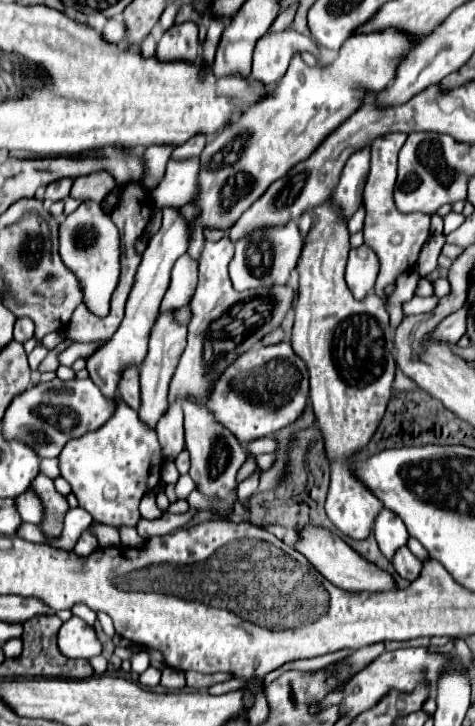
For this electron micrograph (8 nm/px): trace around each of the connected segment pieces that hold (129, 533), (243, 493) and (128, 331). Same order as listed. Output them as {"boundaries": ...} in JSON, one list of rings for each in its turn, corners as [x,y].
{"boundaries":[[[[122,527],[120,529],[120,539],[122,539],[122,545],[124,547],[140,547],[144,541],[142,541],[142,537],[138,535],[138,531],[136,531],[136,527]]],[[[260,467],[254,469],[254,473],[250,477],[246,477],[240,485],[238,485],[238,499],[248,499],[256,489],[258,489],[258,483],[260,483]]],[[[164,209],[164,221],[160,231],[150,237],[146,251],[142,253],[142,263],[138,267],[138,273],[134,277],[132,291],[126,301],[126,315],[114,333],[112,339],[108,339],[88,361],[86,369],[90,373],[90,379],[106,393],[106,397],[114,397],[118,391],[118,373],[126,369],[126,365],[140,365],[142,357],[146,357],[146,345],[150,337],[150,329],[154,327],[154,321],[158,319],[158,307],[160,301],[170,285],[170,273],[178,257],[186,253],[186,241],[188,241],[188,229],[186,219],[178,215],[178,209]]]]}

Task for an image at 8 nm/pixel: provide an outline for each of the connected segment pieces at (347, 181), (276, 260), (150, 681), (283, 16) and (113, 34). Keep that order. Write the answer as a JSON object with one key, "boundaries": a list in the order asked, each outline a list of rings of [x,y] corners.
{"boundaries":[[[[370,149],[356,151],[350,161],[344,165],[340,181],[332,193],[332,201],[342,205],[342,213],[346,213],[346,221],[358,211],[362,205],[362,189],[370,169]]],[[[290,221],[284,227],[270,227],[256,233],[250,233],[248,237],[240,239],[236,243],[236,253],[230,263],[230,279],[234,289],[246,291],[254,287],[270,287],[270,285],[286,285],[290,281],[290,273],[298,263],[298,257],[302,253],[304,239],[298,231],[298,225]]],[[[148,667],[142,675],[140,675],[140,683],[144,685],[144,687],[156,687],[158,683],[160,683],[160,669],[154,669],[154,667]]],[[[298,1],[294,2],[288,9],[281,12],[278,17],[276,17],[276,21],[272,23],[272,27],[270,27],[270,31],[280,31],[280,29],[286,29],[288,25],[292,25],[292,21],[294,21],[294,16],[296,14],[298,8]]],[[[108,19],[108,23],[102,29],[102,35],[110,43],[118,43],[126,39],[126,25],[122,25],[122,19]]]]}

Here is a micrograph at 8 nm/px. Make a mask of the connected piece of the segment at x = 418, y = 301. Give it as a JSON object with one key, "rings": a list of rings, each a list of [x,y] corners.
{"rings":[[[415,296],[412,301],[408,301],[408,303],[402,305],[402,313],[406,317],[406,315],[416,315],[433,311],[438,303],[438,299],[436,296],[426,298]]]}

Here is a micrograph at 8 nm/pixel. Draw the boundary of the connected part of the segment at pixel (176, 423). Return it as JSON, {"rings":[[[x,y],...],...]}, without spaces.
{"rings":[[[177,399],[169,407],[162,421],[156,425],[156,435],[162,445],[162,455],[168,461],[174,461],[178,451],[184,449],[184,414],[181,401]]]}

